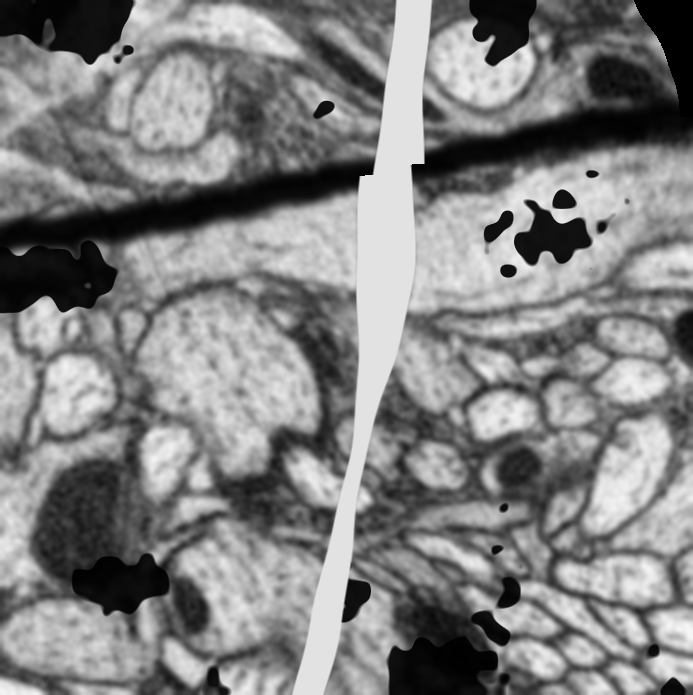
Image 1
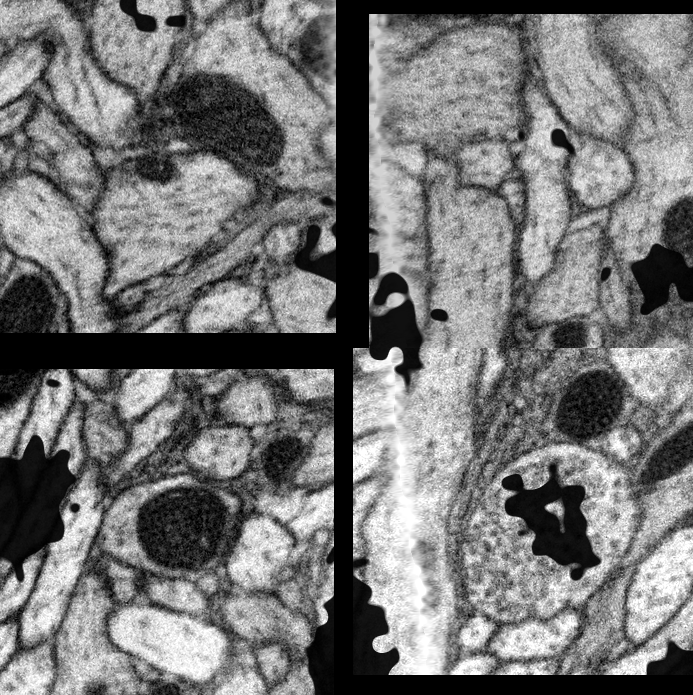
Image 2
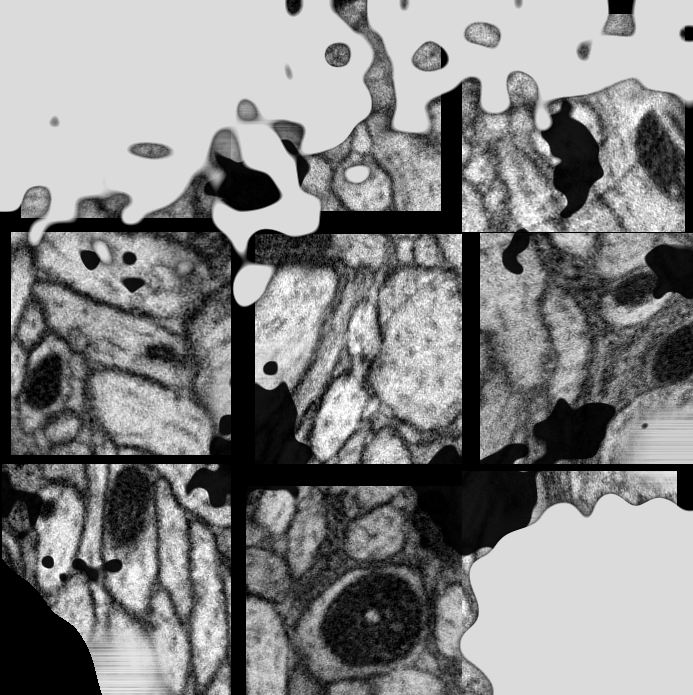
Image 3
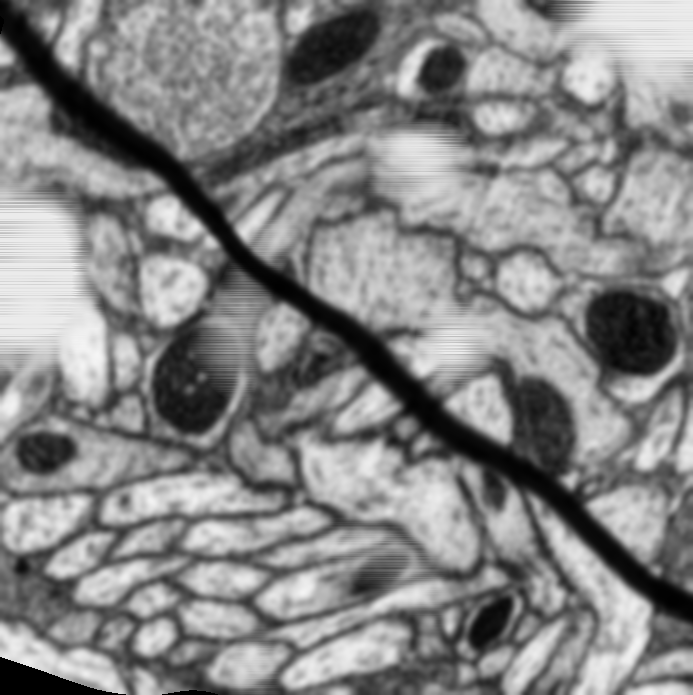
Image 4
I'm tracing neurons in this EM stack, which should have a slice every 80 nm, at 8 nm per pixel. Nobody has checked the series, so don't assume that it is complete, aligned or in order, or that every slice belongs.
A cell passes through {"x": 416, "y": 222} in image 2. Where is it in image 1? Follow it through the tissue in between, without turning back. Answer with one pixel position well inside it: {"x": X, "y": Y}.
{"x": 77, "y": 397}

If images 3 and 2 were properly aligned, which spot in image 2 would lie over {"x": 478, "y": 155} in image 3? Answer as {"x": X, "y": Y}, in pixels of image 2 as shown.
{"x": 526, "y": 172}

